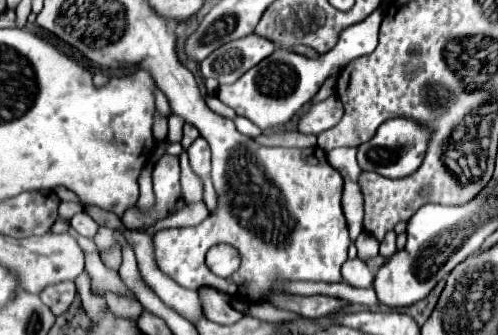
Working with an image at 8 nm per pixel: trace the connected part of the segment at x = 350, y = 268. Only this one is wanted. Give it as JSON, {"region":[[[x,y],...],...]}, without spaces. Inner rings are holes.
{"region":[[[347,259],[341,269],[343,281],[353,287],[371,287],[373,285],[373,271],[361,259]]]}

